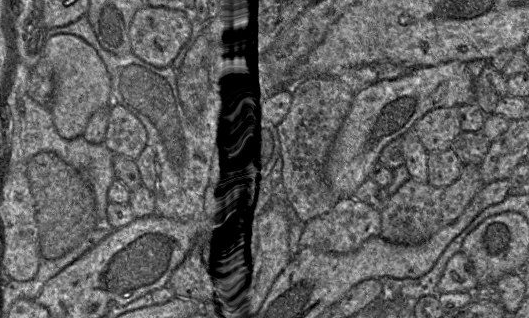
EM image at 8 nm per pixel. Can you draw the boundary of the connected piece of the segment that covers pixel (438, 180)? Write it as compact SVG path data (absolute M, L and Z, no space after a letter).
M452 148L429 153L427 183L435 187L449 186L460 177L464 166Z

